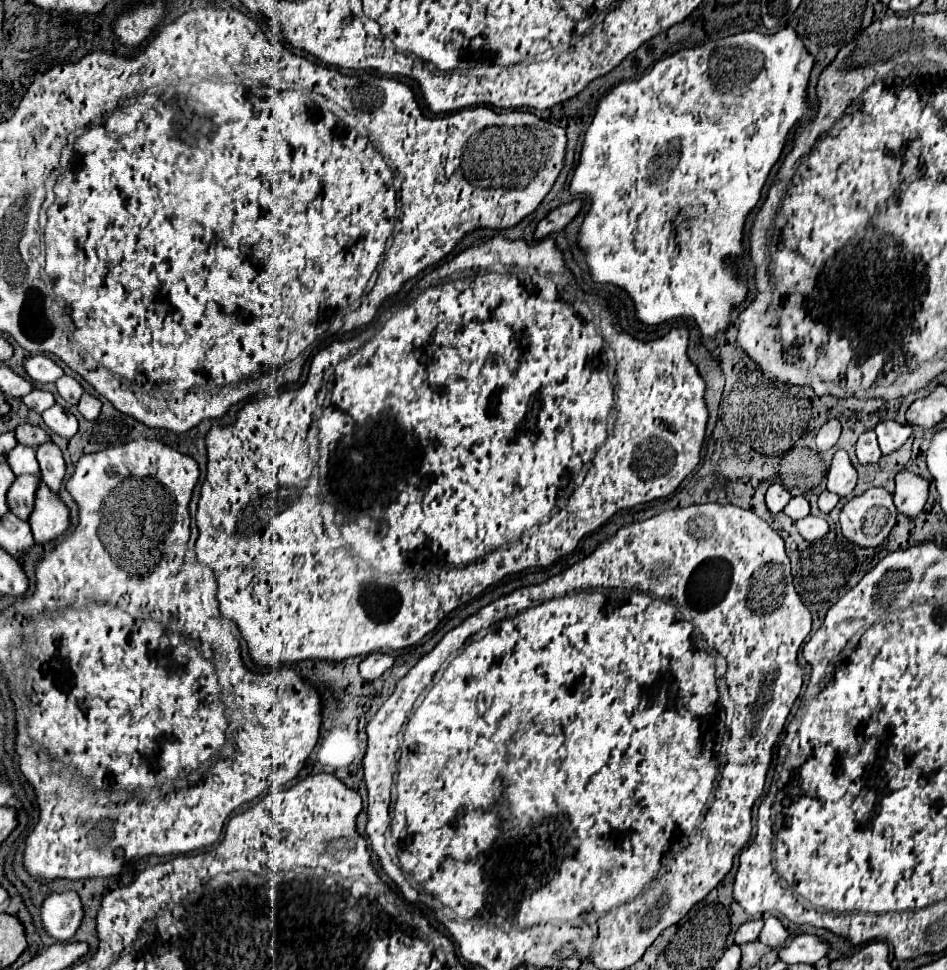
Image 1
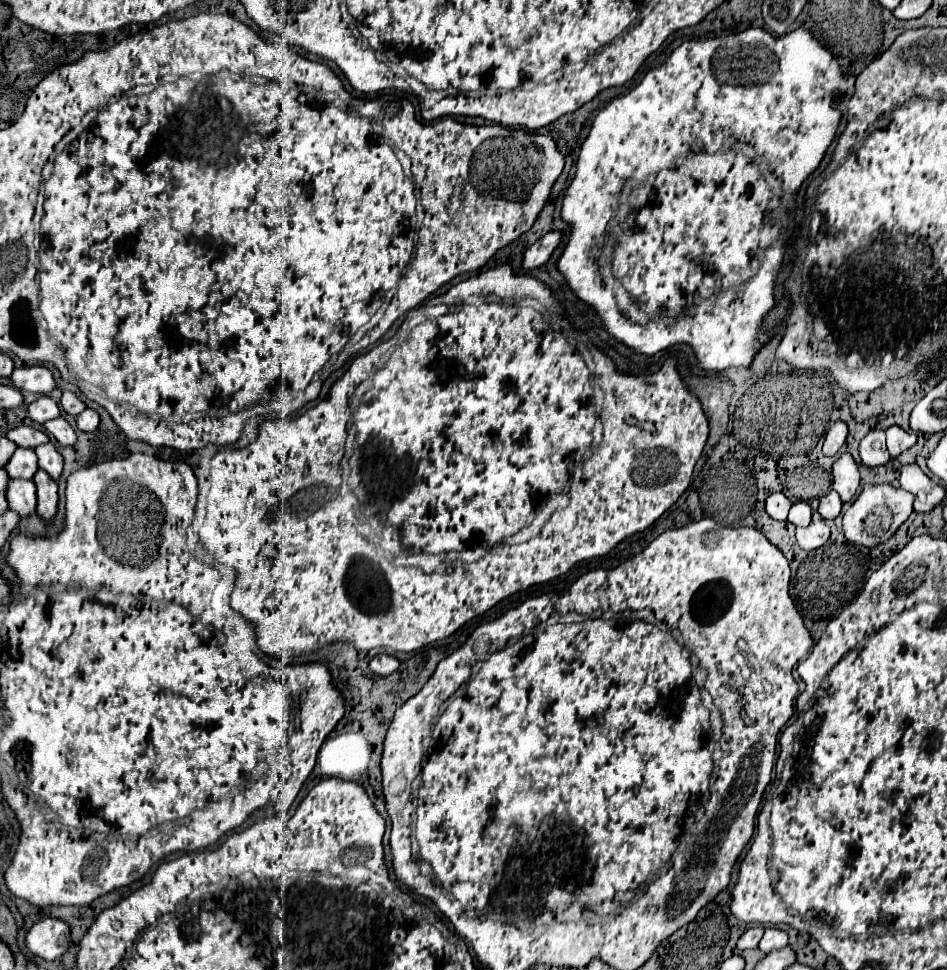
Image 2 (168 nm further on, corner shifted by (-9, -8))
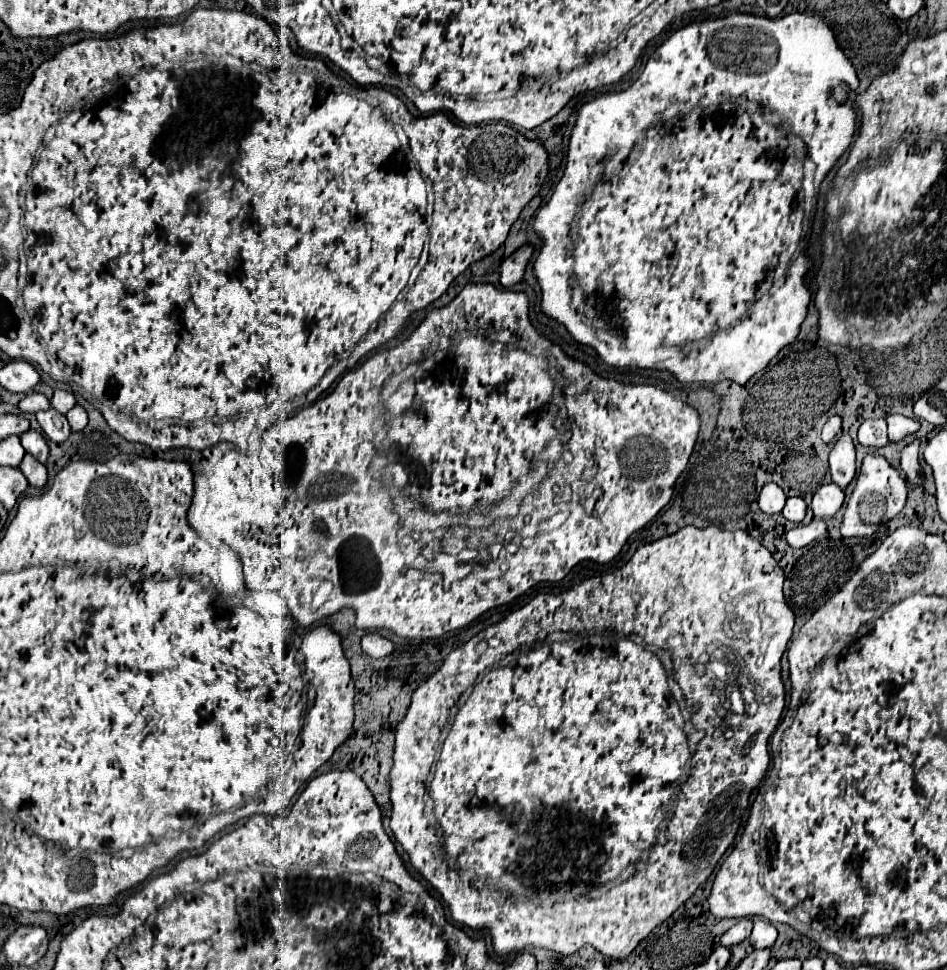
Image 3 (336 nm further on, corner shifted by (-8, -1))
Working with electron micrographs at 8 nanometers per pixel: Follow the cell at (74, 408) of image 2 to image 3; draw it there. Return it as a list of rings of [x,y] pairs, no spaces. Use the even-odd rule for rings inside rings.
[[[57,389],[55,393],[53,393],[53,397],[51,397],[51,407],[53,409],[57,409],[59,413],[67,413],[71,407],[75,407],[75,397],[69,393],[69,391],[63,391],[63,389]]]

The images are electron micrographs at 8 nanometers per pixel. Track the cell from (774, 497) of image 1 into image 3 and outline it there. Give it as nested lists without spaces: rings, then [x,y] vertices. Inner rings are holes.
[[[767,483],[767,485],[761,489],[757,503],[759,503],[759,509],[761,509],[763,513],[775,515],[775,513],[781,513],[781,509],[783,509],[783,505],[785,505],[785,499],[787,499],[787,497],[785,497],[785,493],[783,493],[783,489],[781,489],[779,485]]]

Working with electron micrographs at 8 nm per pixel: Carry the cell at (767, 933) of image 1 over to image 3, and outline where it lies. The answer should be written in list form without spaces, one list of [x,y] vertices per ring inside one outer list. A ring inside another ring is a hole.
[[[763,919],[753,921],[753,931],[749,941],[755,949],[767,949],[775,943],[775,939],[777,939],[777,929],[769,921],[763,921]]]

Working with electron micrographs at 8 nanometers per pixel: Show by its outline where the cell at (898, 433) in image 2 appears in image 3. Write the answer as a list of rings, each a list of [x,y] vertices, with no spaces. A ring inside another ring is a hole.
[[[889,415],[887,425],[889,425],[889,441],[901,441],[919,429],[917,419],[909,419],[903,415]]]

